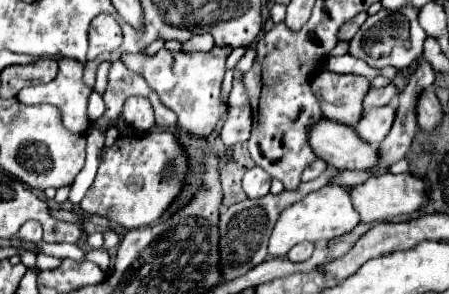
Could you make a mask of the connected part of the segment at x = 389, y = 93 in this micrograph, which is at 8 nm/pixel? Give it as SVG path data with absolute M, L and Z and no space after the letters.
M389 83L387 87L381 87L381 89L371 89L371 93L367 93L367 97L365 97L365 107L389 105L389 101L395 95L397 95L397 87L393 83Z

